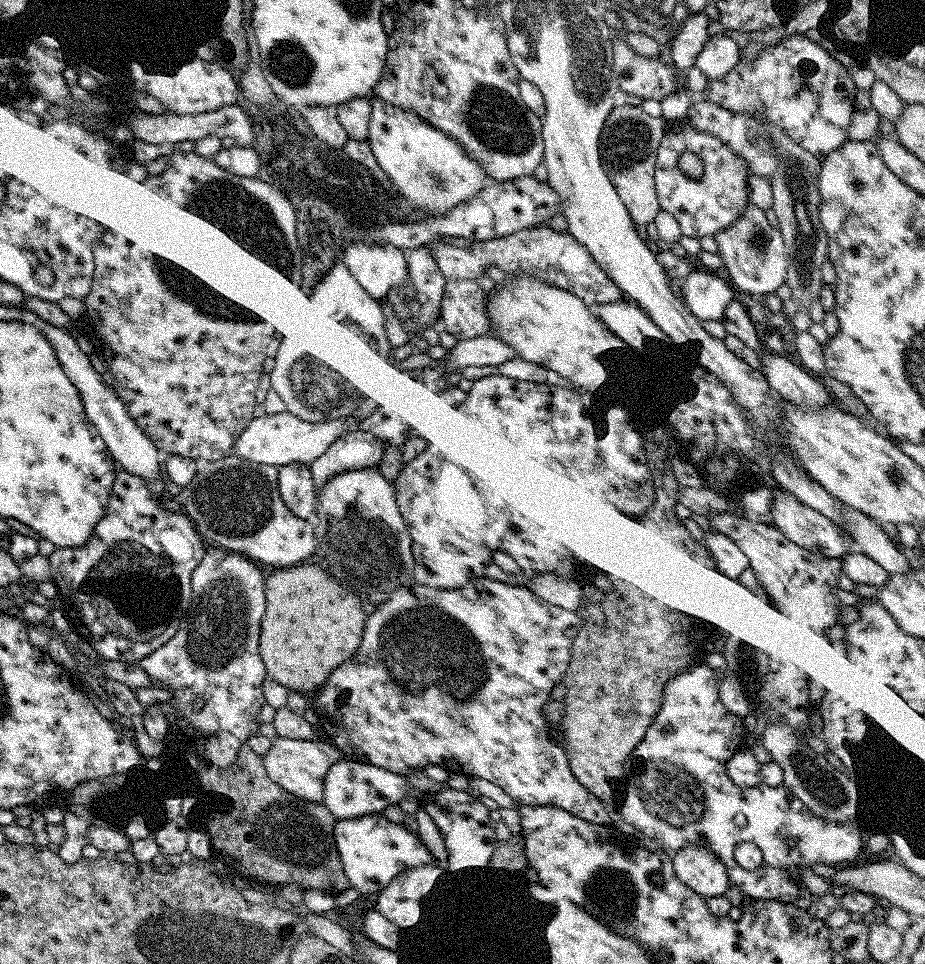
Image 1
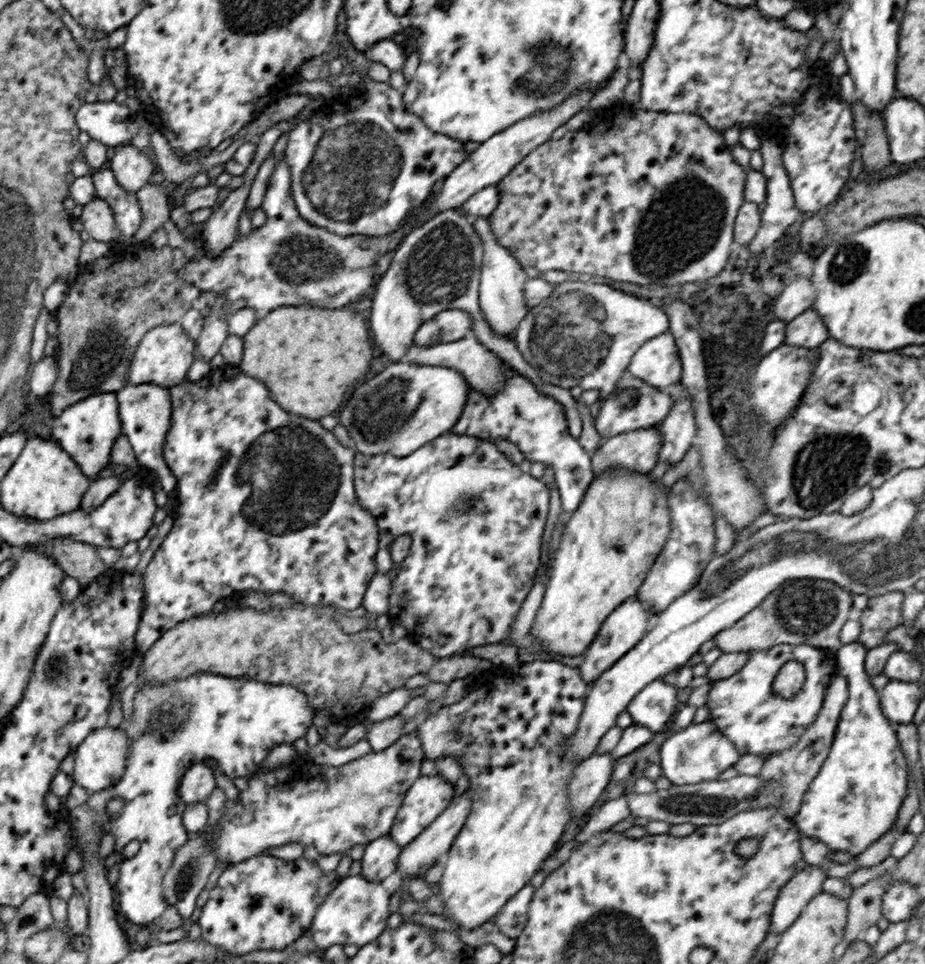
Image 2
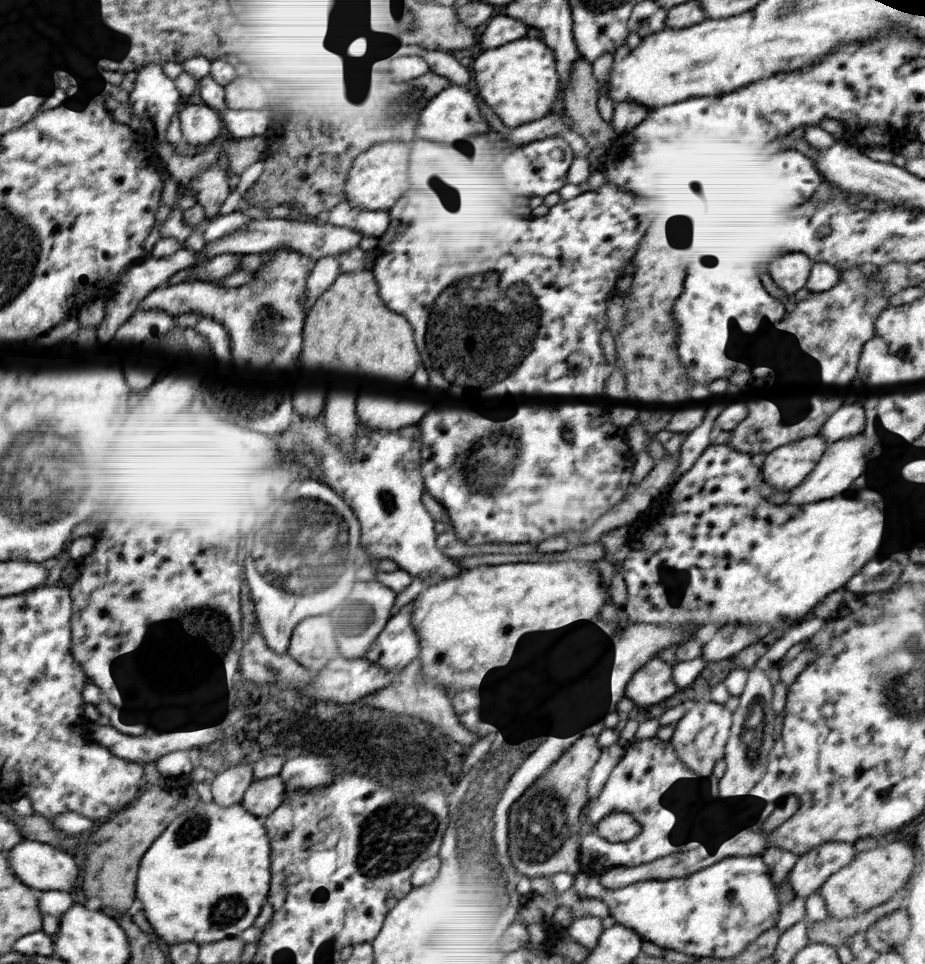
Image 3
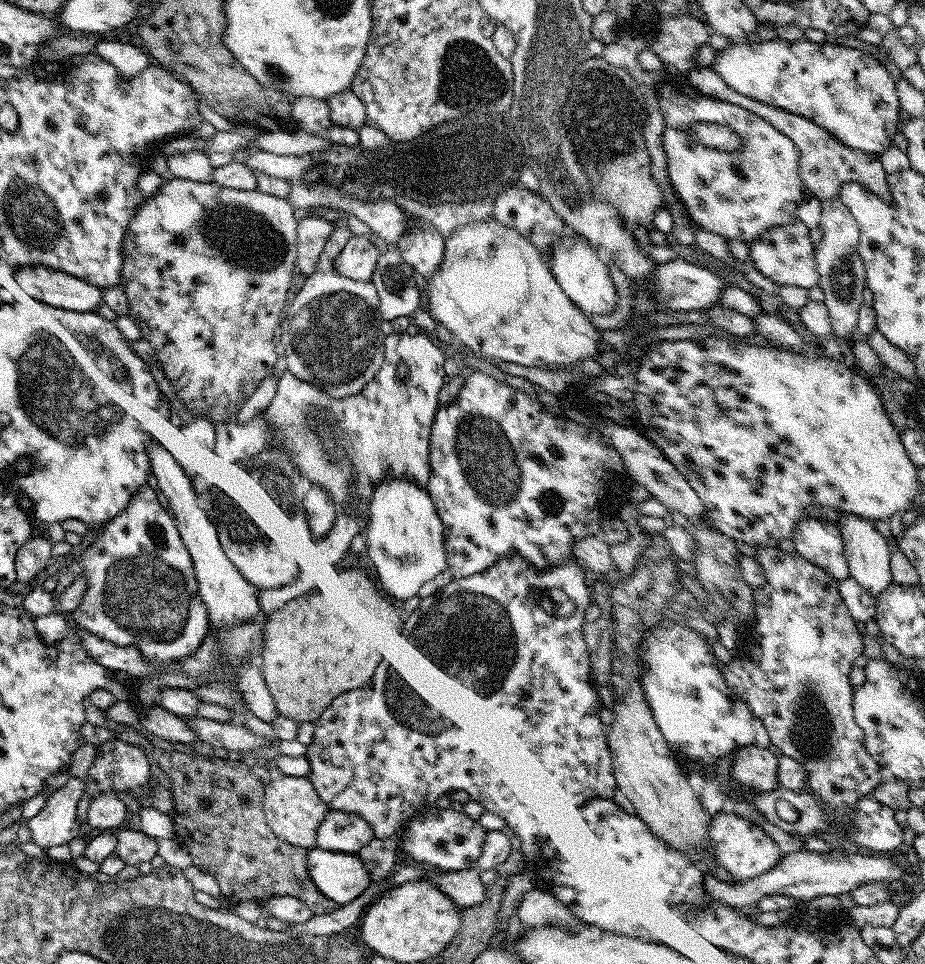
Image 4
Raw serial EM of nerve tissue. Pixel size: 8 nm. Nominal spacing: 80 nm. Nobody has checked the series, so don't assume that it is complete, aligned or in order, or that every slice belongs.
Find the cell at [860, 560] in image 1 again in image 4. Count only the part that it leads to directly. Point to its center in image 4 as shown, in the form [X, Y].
[862, 606]

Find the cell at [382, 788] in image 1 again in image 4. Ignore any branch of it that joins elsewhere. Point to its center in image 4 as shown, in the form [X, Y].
[340, 832]

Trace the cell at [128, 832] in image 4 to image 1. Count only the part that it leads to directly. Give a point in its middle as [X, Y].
[172, 838]

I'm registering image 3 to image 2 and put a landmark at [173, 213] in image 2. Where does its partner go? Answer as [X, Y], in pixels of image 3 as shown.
[233, 175]

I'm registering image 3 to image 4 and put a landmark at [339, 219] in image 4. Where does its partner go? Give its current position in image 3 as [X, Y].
[277, 679]

